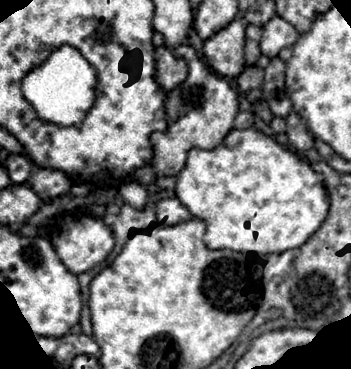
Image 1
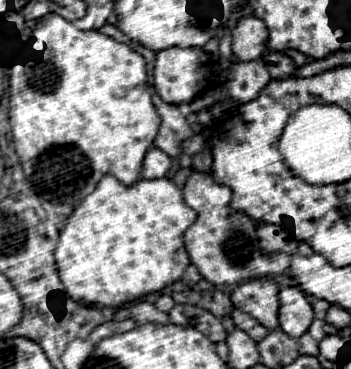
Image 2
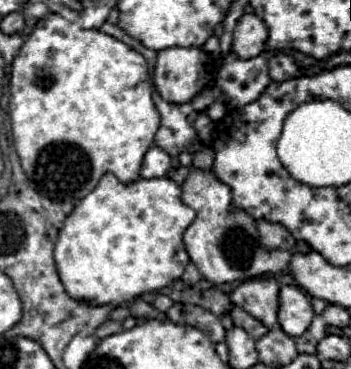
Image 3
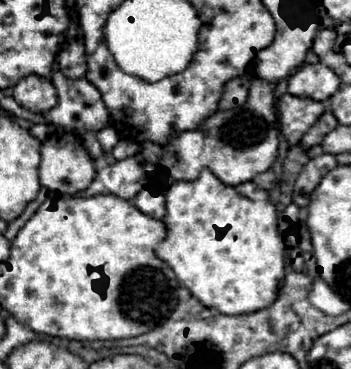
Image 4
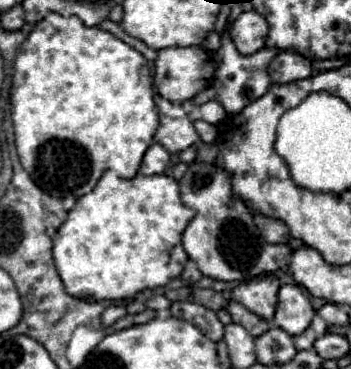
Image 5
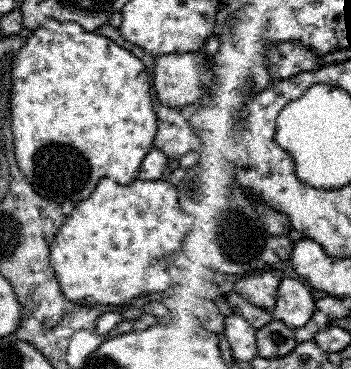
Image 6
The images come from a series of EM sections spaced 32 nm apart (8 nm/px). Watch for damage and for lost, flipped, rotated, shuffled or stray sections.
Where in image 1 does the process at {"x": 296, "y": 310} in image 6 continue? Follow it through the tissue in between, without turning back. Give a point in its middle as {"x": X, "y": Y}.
{"x": 215, "y": 11}

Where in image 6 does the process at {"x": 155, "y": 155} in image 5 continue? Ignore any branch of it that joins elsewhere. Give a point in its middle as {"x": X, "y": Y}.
{"x": 155, "y": 164}

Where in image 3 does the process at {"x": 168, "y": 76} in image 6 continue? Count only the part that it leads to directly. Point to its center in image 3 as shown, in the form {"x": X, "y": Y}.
{"x": 177, "y": 70}

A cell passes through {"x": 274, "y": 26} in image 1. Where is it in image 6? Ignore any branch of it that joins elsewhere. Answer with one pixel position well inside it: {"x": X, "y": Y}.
{"x": 243, "y": 338}

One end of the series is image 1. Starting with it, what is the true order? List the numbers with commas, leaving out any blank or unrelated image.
1, 2, 3, 4, 5, 6

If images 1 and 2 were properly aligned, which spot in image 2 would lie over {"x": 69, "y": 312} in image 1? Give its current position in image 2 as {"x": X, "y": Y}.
{"x": 130, "y": 25}

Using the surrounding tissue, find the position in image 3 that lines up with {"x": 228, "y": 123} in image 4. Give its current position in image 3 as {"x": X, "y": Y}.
{"x": 243, "y": 229}

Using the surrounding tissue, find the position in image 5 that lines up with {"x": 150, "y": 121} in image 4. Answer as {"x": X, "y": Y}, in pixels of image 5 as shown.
{"x": 236, "y": 152}

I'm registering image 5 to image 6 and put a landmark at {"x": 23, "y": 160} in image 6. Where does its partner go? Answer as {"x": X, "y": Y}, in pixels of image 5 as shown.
{"x": 25, "y": 153}

